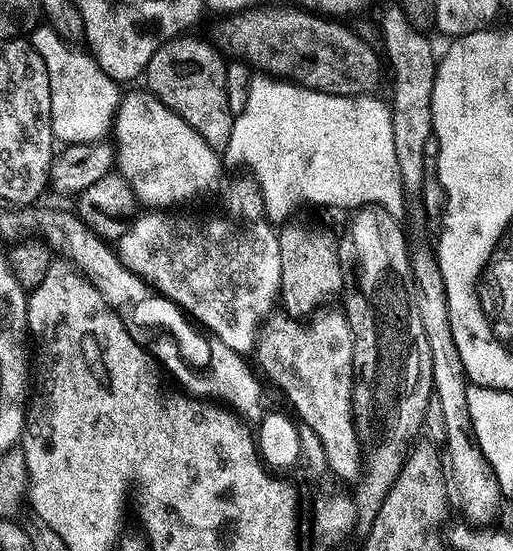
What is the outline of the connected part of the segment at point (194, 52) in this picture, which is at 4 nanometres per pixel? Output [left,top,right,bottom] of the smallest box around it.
[145,36,235,152]

